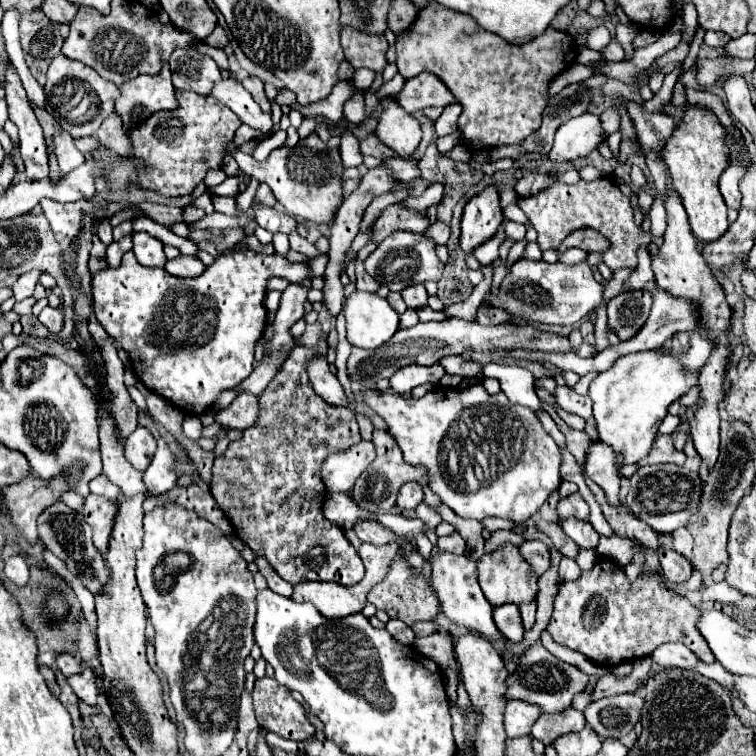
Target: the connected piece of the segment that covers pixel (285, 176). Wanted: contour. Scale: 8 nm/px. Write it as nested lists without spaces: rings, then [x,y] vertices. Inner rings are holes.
[[[311,132],[307,138],[301,138],[295,148],[283,146],[273,150],[265,162],[257,162],[239,148],[235,148],[231,156],[237,160],[245,176],[265,182],[273,190],[277,202],[283,204],[287,214],[315,224],[329,224],[335,218],[335,212],[343,202],[343,162],[339,148],[329,148],[315,132]]]

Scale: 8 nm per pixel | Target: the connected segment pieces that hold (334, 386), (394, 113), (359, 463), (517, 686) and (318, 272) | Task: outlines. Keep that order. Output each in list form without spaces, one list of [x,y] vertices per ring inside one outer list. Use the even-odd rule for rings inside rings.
[[[317,356],[317,358],[309,360],[307,372],[309,372],[309,378],[311,378],[311,384],[313,384],[315,392],[327,404],[347,406],[347,394],[345,394],[341,382],[337,380],[337,376],[329,370],[329,364],[327,364],[325,356]]]
[[[389,96],[379,98],[379,104],[383,106],[383,112],[379,116],[375,134],[397,154],[409,158],[421,142],[419,122],[411,114],[403,112],[403,108],[399,108],[399,102]]]
[[[361,440],[353,448],[329,456],[321,466],[321,478],[329,492],[351,492],[361,472],[375,460],[373,442]]]
[[[535,642],[519,658],[519,668],[515,670],[515,674],[507,678],[507,698],[537,704],[543,712],[565,712],[573,704],[573,696],[585,690],[587,680],[589,676],[585,672],[561,662],[549,650],[545,650],[541,642]]]
[[[319,254],[319,256],[311,258],[307,264],[311,264],[311,276],[309,276],[309,280],[313,280],[313,278],[323,278],[325,264],[327,264],[327,254]]]

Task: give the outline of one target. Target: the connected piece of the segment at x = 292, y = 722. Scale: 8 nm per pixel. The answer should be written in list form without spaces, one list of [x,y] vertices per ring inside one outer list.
[[[265,676],[255,680],[253,706],[257,722],[265,730],[277,732],[289,740],[307,740],[315,734],[315,728],[305,716],[305,708],[293,700],[291,690],[275,678]]]

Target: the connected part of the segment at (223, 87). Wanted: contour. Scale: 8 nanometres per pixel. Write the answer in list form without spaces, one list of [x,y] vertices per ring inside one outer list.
[[[225,78],[215,84],[211,96],[215,96],[225,106],[229,106],[241,118],[243,124],[259,130],[261,134],[271,134],[273,128],[271,114],[261,110],[261,106],[253,100],[253,96],[243,88],[241,82],[233,78]]]

